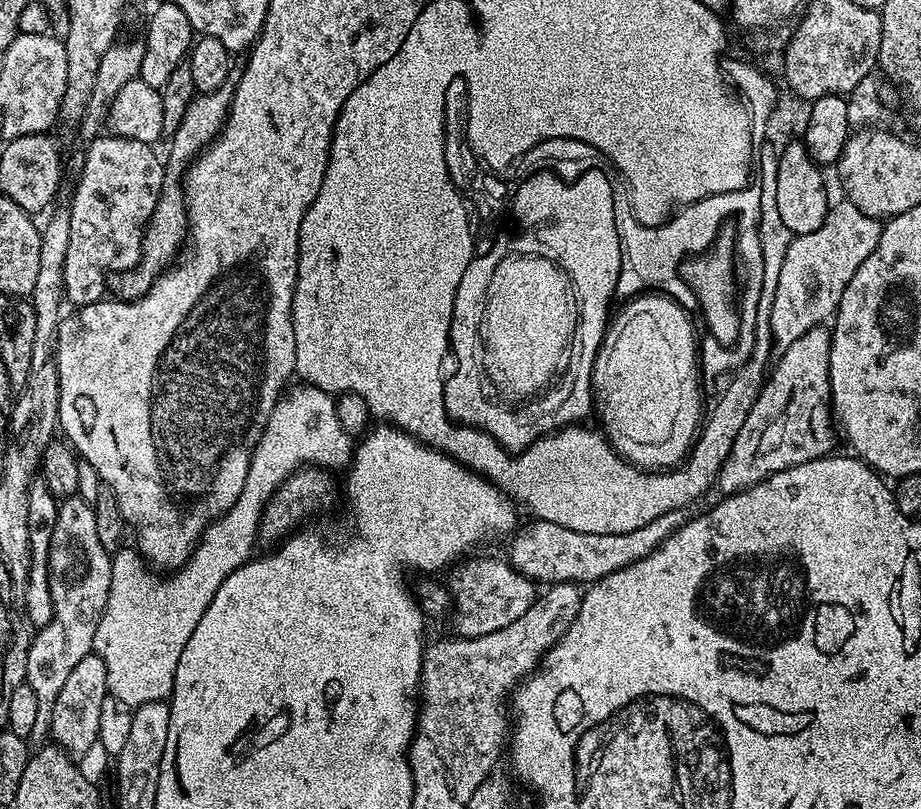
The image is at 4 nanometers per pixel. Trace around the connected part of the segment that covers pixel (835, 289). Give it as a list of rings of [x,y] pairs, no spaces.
[[[847,202],[841,204],[833,203],[828,209],[828,217],[810,234],[792,236],[787,241],[782,252],[778,271],[775,273],[774,282],[776,289],[772,292],[772,313],[768,316],[768,324],[772,327],[772,336],[780,343],[781,349],[786,349],[802,334],[806,334],[811,328],[821,327],[825,323],[824,319],[831,317],[836,309],[840,307],[840,299],[850,286],[850,280],[854,274],[858,274],[858,266],[870,258],[874,246],[878,246],[880,237],[881,221],[875,216],[867,216],[858,206]]]

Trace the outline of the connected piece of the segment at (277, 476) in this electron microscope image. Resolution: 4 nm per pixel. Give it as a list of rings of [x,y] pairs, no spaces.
[[[257,439],[252,448],[246,483],[242,486],[242,494],[238,494],[238,502],[234,502],[230,510],[226,510],[205,528],[200,535],[199,543],[192,549],[192,555],[175,571],[168,575],[157,574],[145,567],[141,557],[135,551],[132,553],[121,550],[112,556],[110,598],[98,622],[98,630],[94,634],[92,647],[95,655],[100,656],[102,662],[106,662],[106,682],[113,701],[121,700],[122,703],[129,704],[129,709],[135,710],[146,702],[167,701],[171,697],[178,662],[182,658],[182,650],[186,650],[186,642],[190,642],[198,622],[202,622],[202,614],[206,614],[222,582],[226,582],[231,572],[238,571],[242,565],[248,563],[253,555],[252,547],[258,544],[260,519],[264,513],[264,507],[279,490],[281,482],[299,467],[301,467],[300,456],[276,456],[276,444],[261,444]]]

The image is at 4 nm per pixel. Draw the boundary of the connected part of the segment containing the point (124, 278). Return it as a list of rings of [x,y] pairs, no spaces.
[[[225,86],[214,90],[213,92],[202,92],[196,94],[186,110],[185,117],[182,118],[181,125],[178,126],[175,133],[170,136],[172,145],[168,148],[168,156],[166,155],[166,163],[164,166],[164,185],[162,186],[162,194],[158,198],[158,206],[154,206],[152,217],[148,223],[148,228],[144,232],[144,241],[142,242],[142,254],[140,260],[130,270],[115,273],[110,280],[110,288],[117,300],[141,300],[143,296],[147,296],[148,291],[152,289],[152,285],[162,275],[162,273],[177,259],[178,253],[181,251],[180,243],[186,240],[186,201],[184,199],[184,190],[182,187],[182,177],[187,173],[190,165],[195,161],[196,157],[212,143],[220,134],[220,129],[224,127],[224,123],[228,121],[228,112],[232,108],[233,89]]]

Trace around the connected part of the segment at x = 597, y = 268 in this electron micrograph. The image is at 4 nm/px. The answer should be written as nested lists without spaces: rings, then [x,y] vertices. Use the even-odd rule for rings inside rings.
[[[589,175],[585,178],[584,182],[581,184],[574,184],[568,188],[564,187],[564,185],[560,185],[558,183],[546,182],[546,183],[535,183],[530,186],[524,186],[522,190],[518,190],[516,195],[512,199],[512,211],[510,213],[512,218],[512,225],[515,227],[515,231],[511,232],[511,235],[507,235],[507,239],[503,242],[499,243],[499,247],[496,248],[496,252],[493,252],[493,255],[490,258],[494,258],[494,256],[498,256],[498,254],[502,254],[502,252],[512,252],[506,260],[504,260],[504,266],[502,264],[496,264],[494,266],[494,282],[492,282],[492,294],[490,294],[490,298],[494,298],[494,300],[490,300],[490,308],[488,308],[488,320],[486,320],[486,332],[484,332],[484,342],[480,340],[480,336],[478,338],[472,338],[472,342],[470,342],[470,334],[466,334],[464,330],[466,330],[466,326],[464,326],[464,318],[460,318],[460,302],[454,302],[454,310],[452,311],[452,327],[450,329],[450,352],[451,355],[456,355],[456,372],[447,373],[445,382],[444,382],[444,408],[447,410],[449,416],[452,417],[453,421],[459,422],[464,426],[471,426],[474,428],[480,429],[482,432],[487,432],[489,436],[494,437],[496,439],[496,443],[503,446],[503,448],[508,449],[509,452],[513,454],[523,453],[525,450],[532,447],[533,444],[536,443],[537,440],[540,439],[541,436],[549,435],[557,430],[563,430],[569,426],[579,425],[581,422],[587,421],[584,420],[588,415],[593,415],[594,412],[594,399],[593,399],[593,387],[592,387],[592,368],[594,367],[593,355],[596,352],[596,340],[600,340],[600,324],[604,324],[604,304],[608,304],[608,292],[612,292],[612,284],[616,284],[616,268],[620,268],[620,256],[622,254],[622,249],[619,246],[620,234],[618,230],[618,226],[614,226],[612,223],[612,211],[610,209],[610,199],[611,196],[608,196],[608,184],[601,183],[598,180],[598,176]],[[514,248],[516,248],[516,252],[518,252],[518,264],[516,264],[516,268],[512,266],[512,258],[514,258]],[[558,258],[562,260],[560,262],[560,266],[564,264],[564,266],[570,266],[570,276],[568,274],[562,274],[562,272],[566,272],[566,270],[556,270],[556,264],[558,264]]]

